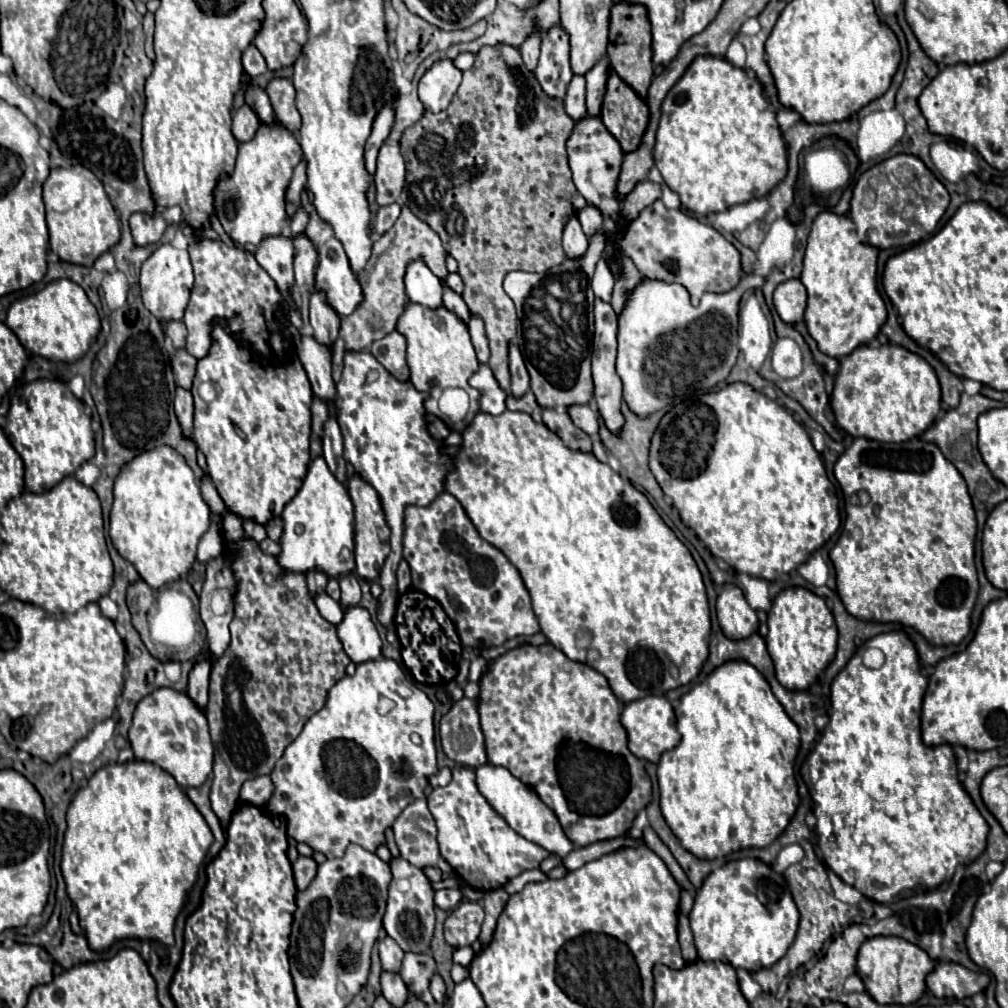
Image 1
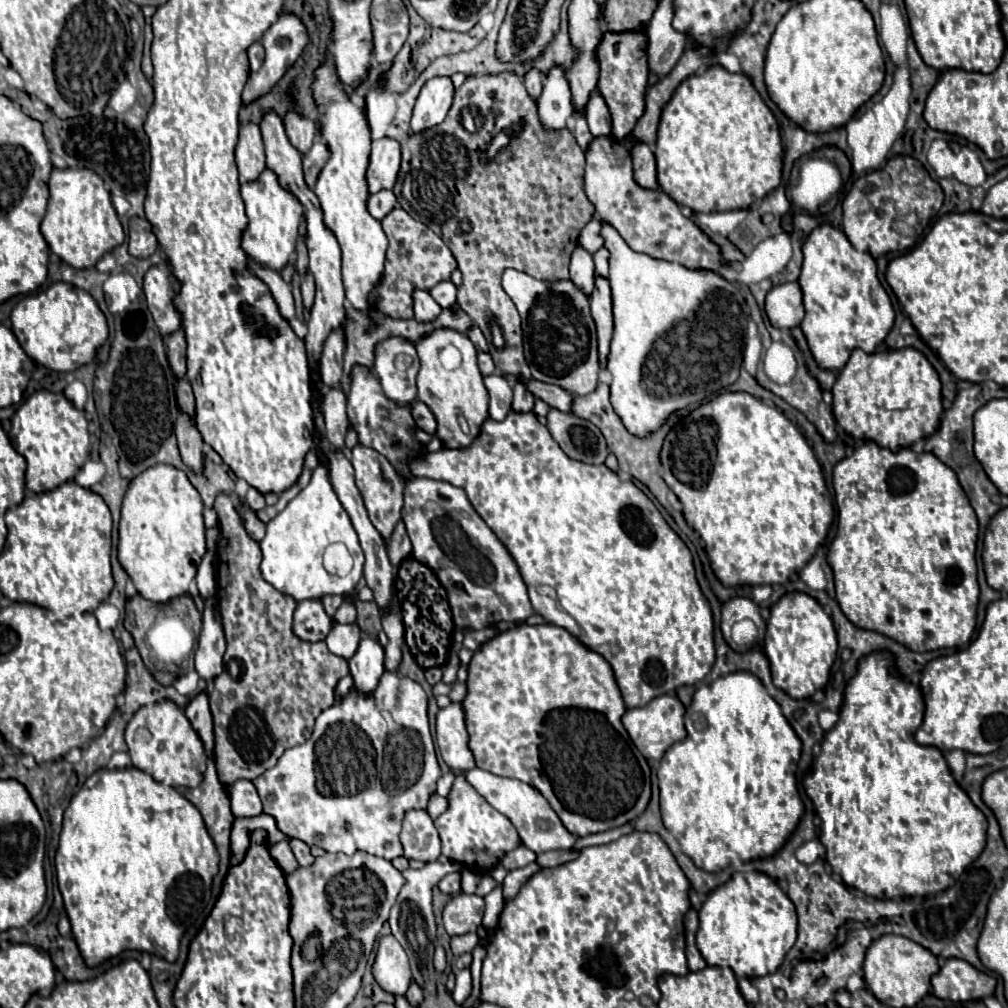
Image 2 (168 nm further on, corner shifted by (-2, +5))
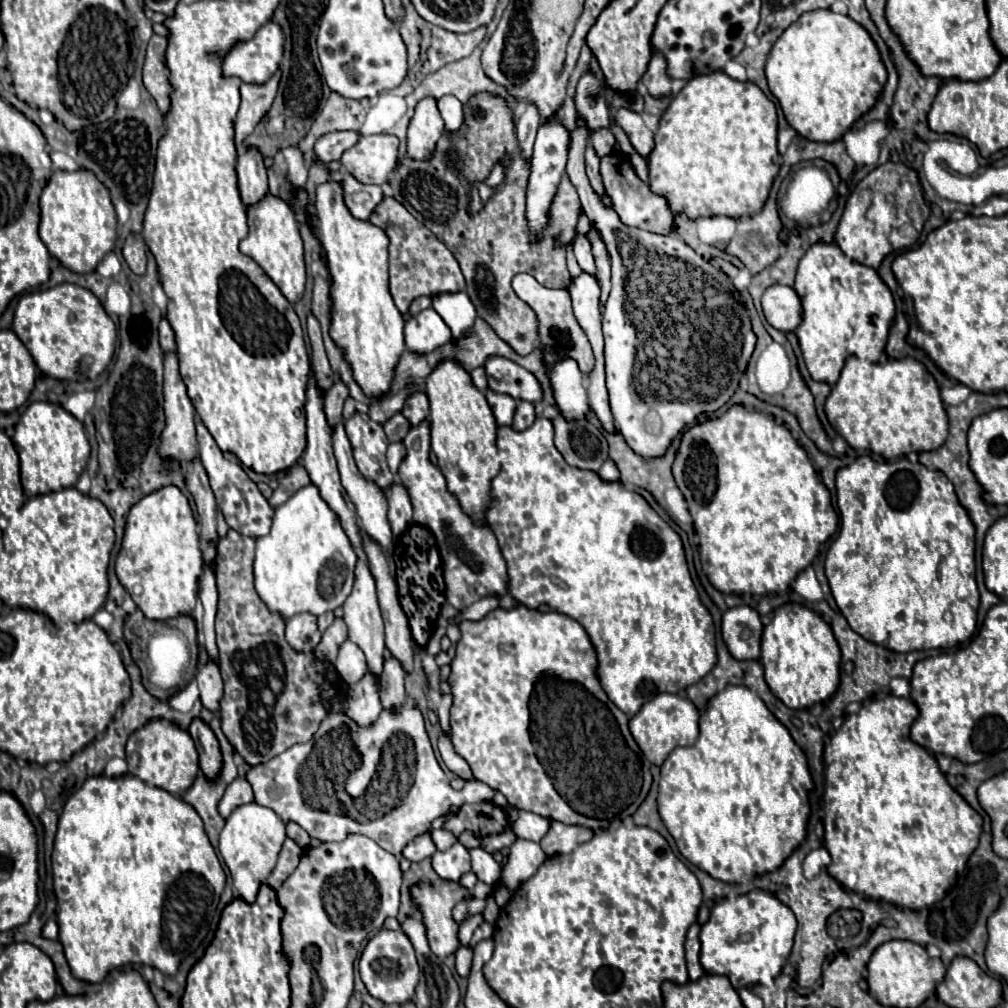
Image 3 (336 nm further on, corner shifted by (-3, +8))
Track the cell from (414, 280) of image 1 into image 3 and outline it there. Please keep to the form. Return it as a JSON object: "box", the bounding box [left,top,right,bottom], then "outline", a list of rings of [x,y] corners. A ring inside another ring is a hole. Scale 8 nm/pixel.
{"box":[405,308,451,354],"outline":[[[427,308],[405,322],[405,346],[409,352],[429,354],[449,340],[451,330],[433,308]]]}

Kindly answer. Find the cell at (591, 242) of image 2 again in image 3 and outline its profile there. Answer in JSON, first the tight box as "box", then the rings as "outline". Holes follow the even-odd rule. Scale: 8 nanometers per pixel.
{"box":[573,236,595,276],"outline":[[[579,236],[573,244],[573,250],[575,250],[575,258],[577,258],[581,270],[595,276],[595,260],[593,260],[593,254],[591,254],[589,240],[585,236]]]}

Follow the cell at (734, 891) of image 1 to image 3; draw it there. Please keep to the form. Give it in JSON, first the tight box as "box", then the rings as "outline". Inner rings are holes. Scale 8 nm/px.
{"box":[699,890,797,990],"outline":[[[753,890],[747,896],[733,898],[733,900],[723,900],[713,908],[709,922],[701,928],[699,962],[701,962],[701,966],[707,974],[727,976],[735,990],[745,988],[745,986],[749,988],[749,986],[755,986],[755,984],[761,984],[761,986],[773,984],[773,980],[781,972],[781,968],[783,968],[785,960],[789,958],[791,948],[793,948],[795,928],[797,928],[797,920],[793,916],[793,912],[769,892]]]}

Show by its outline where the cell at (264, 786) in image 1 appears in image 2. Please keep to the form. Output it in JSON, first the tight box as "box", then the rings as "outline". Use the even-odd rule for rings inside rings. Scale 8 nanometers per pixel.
{"box":[228,779,262,817],"outline":[[[240,779],[228,789],[228,795],[234,817],[258,817],[262,813],[262,801],[252,781]]]}

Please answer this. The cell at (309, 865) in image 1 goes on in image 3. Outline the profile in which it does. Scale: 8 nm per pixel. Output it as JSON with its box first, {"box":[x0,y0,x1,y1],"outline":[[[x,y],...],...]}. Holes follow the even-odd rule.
{"box":[285,824,309,848],"outline":[[[285,824],[285,828],[287,828],[287,836],[291,840],[295,840],[301,848],[309,846],[309,836],[307,836],[307,832],[303,828],[299,828],[299,824]]]}

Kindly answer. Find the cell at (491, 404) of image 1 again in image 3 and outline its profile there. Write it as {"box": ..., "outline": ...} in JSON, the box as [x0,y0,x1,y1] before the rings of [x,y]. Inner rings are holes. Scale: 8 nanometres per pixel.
{"box":[487,390,517,426],"outline":[[[487,390],[487,402],[491,406],[497,426],[511,426],[511,420],[513,420],[515,408],[517,408],[515,400],[507,394],[495,394],[495,392]]]}

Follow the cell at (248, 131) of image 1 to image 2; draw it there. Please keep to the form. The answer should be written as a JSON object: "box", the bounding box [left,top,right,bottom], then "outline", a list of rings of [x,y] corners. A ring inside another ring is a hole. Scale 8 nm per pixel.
{"box":[236,121,266,183],"outline":[[[252,121],[240,125],[240,137],[236,145],[236,165],[240,171],[240,183],[254,181],[266,167],[262,133],[260,127]]]}

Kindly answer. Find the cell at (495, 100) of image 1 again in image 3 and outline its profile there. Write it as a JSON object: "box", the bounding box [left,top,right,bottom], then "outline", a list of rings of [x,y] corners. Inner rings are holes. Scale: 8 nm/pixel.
{"box":[387,94,579,354],"outline":[[[479,94],[465,104],[465,124],[459,132],[443,132],[437,142],[433,158],[425,162],[415,162],[403,158],[395,172],[387,178],[391,186],[391,196],[399,200],[419,222],[423,222],[455,256],[463,276],[467,280],[467,294],[477,308],[477,314],[491,324],[499,338],[503,338],[515,352],[529,354],[539,336],[539,322],[531,306],[525,306],[523,300],[511,288],[515,274],[525,272],[537,276],[537,282],[543,282],[545,288],[567,288],[571,282],[567,264],[565,264],[565,246],[571,242],[579,218],[579,196],[569,178],[563,178],[557,190],[557,196],[551,204],[551,222],[545,230],[541,242],[533,242],[531,232],[527,230],[525,220],[525,190],[529,178],[529,162],[519,154],[515,128],[511,112],[505,100],[491,94]],[[497,162],[507,162],[503,182],[493,188],[491,198],[483,204],[477,214],[469,212],[471,188],[477,182],[485,182],[489,172]],[[561,234],[563,248],[555,248],[553,236]],[[487,268],[493,274],[491,300],[481,300],[479,288],[475,282],[477,270]]]}

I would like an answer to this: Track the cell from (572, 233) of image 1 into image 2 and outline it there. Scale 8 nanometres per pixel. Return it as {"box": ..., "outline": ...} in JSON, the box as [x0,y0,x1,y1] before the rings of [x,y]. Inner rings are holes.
{"box":[570,247,594,295],"outline":[[[574,247],[574,255],[570,261],[570,279],[586,293],[590,295],[594,289],[594,263],[592,255],[584,247]]]}

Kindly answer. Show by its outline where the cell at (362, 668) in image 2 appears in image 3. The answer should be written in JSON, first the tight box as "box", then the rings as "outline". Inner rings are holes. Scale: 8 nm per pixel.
{"box":[347,674,381,728],"outline":[[[365,674],[365,678],[353,686],[349,686],[349,704],[347,704],[347,716],[355,720],[355,724],[367,728],[375,724],[381,712],[381,700],[379,700],[379,688],[371,674]]]}

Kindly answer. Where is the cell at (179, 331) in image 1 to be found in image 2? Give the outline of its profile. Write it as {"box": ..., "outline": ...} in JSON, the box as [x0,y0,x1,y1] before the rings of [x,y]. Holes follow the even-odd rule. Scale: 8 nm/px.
{"box":[166,329,186,377],"outline":[[[182,329],[166,337],[166,351],[168,351],[172,371],[178,377],[184,377],[186,375],[186,335]]]}

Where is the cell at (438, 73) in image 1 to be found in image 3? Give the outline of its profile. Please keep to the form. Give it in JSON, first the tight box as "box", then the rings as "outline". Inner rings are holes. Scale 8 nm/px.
{"box":[407,98,443,160],"outline":[[[425,98],[417,104],[415,116],[407,132],[407,156],[411,160],[429,160],[435,144],[443,134],[443,118],[439,116],[437,102]]]}

